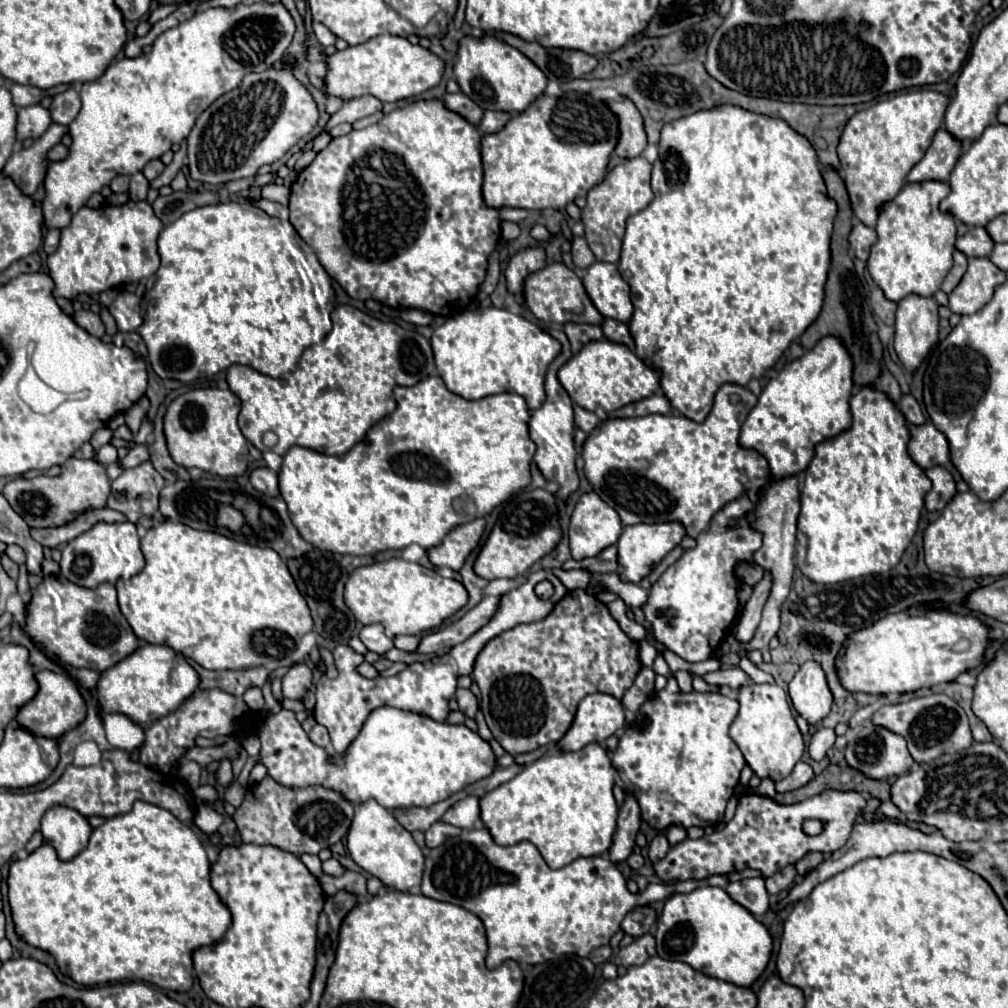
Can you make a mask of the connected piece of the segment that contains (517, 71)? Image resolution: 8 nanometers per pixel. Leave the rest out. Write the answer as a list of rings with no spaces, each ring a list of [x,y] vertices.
[[[464,37],[458,49],[458,61],[454,63],[454,75],[464,95],[468,95],[482,111],[506,111],[522,113],[538,95],[546,89],[546,75],[520,51],[492,39],[484,37]]]

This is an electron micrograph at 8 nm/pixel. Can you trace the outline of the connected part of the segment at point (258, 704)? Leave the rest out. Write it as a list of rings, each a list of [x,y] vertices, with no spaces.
[[[250,687],[243,695],[243,699],[253,712],[259,712],[264,706],[264,698],[260,688]]]

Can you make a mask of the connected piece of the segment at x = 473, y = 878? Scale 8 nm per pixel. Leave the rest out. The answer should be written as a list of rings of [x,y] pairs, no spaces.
[[[486,827],[464,829],[458,837],[444,841],[436,849],[430,849],[430,853],[426,855],[426,869],[422,877],[422,893],[426,897],[460,905],[482,919],[486,937],[488,937],[488,957],[486,957],[488,969],[498,967],[506,959],[514,959],[526,965],[536,965],[536,963],[544,963],[560,955],[588,957],[592,949],[608,945],[610,937],[620,929],[622,917],[628,911],[632,911],[632,907],[663,901],[674,893],[689,893],[706,885],[726,889],[728,877],[727,875],[713,875],[700,881],[690,879],[671,885],[649,884],[644,893],[632,895],[626,887],[622,873],[606,857],[580,857],[562,869],[550,869],[546,861],[542,859],[540,851],[532,843],[522,841],[518,845],[502,847],[494,843]]]

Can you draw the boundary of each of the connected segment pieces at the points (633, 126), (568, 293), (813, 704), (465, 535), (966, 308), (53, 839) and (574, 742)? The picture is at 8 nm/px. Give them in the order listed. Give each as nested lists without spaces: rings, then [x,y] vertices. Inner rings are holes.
[[[624,99],[620,103],[606,101],[608,107],[612,107],[614,115],[620,119],[620,143],[616,145],[616,155],[622,159],[634,159],[640,157],[648,145],[646,131],[644,131],[644,119],[632,107],[632,101]]]
[[[552,263],[544,269],[528,275],[524,283],[524,303],[526,309],[544,325],[564,325],[564,323],[590,323],[600,325],[604,317],[590,301],[580,277],[568,269],[564,263]]]
[[[806,661],[794,675],[790,681],[790,699],[808,723],[818,723],[830,713],[834,697],[818,661]]]
[[[474,519],[470,523],[464,523],[464,525],[458,525],[454,527],[442,541],[442,545],[434,547],[428,551],[428,557],[430,561],[442,569],[442,567],[448,567],[448,569],[454,569],[454,571],[460,571],[466,557],[476,549],[476,545],[480,543],[480,537],[484,533],[484,519]]]
[[[986,257],[968,259],[968,269],[956,289],[948,295],[948,309],[958,315],[976,313],[984,307],[998,285],[1006,281],[1004,271],[1000,271]]]
[[[56,807],[56,811],[44,815],[40,833],[42,841],[56,849],[60,861],[70,861],[88,845],[92,829],[88,819],[76,815],[76,811],[60,811],[60,807]]]
[[[592,693],[580,701],[574,723],[558,747],[566,751],[580,751],[580,747],[588,743],[604,743],[624,725],[626,711],[620,699],[606,693]]]

